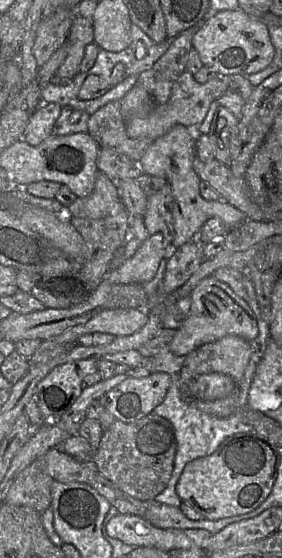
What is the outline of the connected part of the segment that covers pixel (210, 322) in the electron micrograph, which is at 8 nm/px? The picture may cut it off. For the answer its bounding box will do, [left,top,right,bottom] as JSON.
[169,276,258,356]

